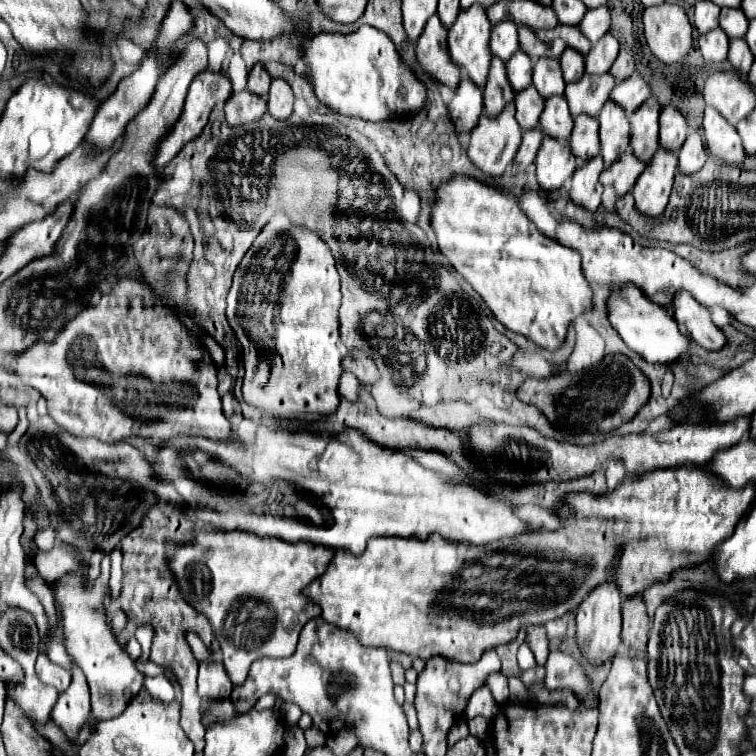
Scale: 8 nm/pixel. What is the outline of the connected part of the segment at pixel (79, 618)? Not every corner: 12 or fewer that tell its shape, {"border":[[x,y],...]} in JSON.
{"border":[[109,566],[95,586],[53,586],[69,656],[95,718],[119,716],[143,674],[105,624]]}

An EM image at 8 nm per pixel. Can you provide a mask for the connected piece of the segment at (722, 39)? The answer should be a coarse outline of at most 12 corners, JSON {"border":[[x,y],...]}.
{"border":[[723,30],[699,36],[707,62],[721,64],[727,58],[729,40]]}

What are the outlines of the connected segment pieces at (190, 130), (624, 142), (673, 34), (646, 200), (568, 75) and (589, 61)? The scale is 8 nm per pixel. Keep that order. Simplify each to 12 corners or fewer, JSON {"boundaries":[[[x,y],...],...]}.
{"boundaries":[[[203,70],[157,150],[159,170],[201,134],[215,102],[231,96],[223,72]],[[607,102],[597,116],[601,156],[609,168],[629,152],[629,120]],[[677,4],[645,8],[653,56],[681,62],[693,48],[693,28]],[[659,148],[633,186],[635,208],[663,214],[677,154]],[[565,48],[559,58],[563,80],[575,82],[583,72],[583,56]],[[605,34],[585,56],[587,74],[609,72],[619,42]]]}

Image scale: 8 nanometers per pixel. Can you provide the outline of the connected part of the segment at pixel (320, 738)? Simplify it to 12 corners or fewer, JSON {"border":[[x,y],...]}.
{"border":[[317,728],[305,730],[307,746],[325,744],[325,734]]}

